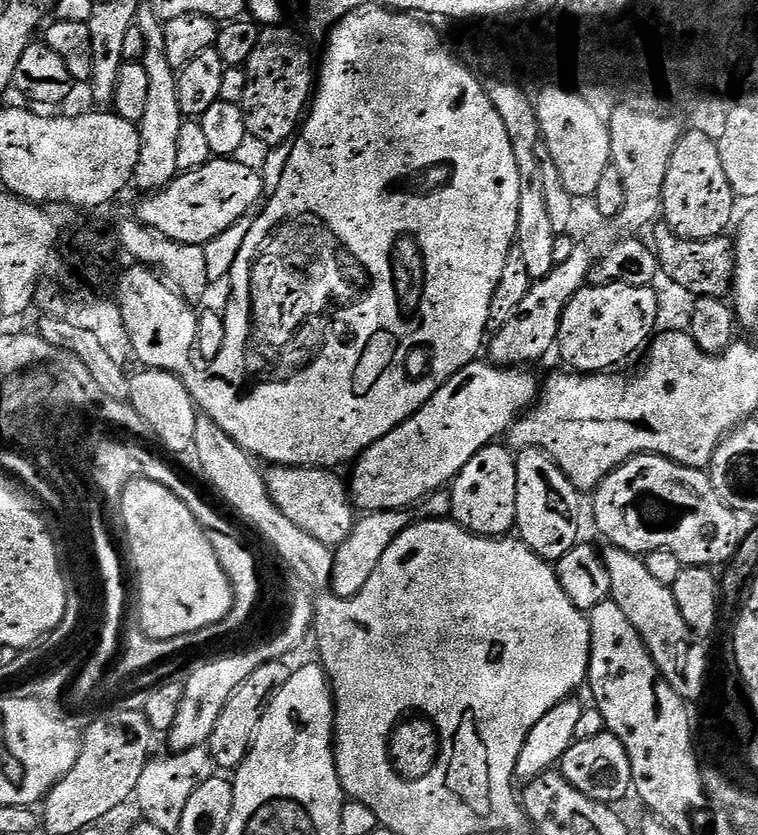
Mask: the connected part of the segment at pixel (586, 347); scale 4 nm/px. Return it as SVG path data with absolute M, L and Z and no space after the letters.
M589 283L578 290L568 303L562 318L560 319L560 329L558 330L558 353L569 364L571 371L576 374L604 374L615 364L623 362L627 356L632 356L640 347L653 339L657 331L656 319L659 318L659 298L657 289L649 286L647 288L635 288L629 284L597 284Z

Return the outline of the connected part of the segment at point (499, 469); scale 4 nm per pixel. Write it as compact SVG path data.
M500 442L487 444L462 470L450 485L452 512L450 518L468 532L478 536L500 538L516 527L518 510L517 453L511 447L503 448Z

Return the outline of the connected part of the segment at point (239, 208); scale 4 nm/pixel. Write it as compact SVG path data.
M214 158L196 172L178 175L168 187L151 198L144 198L138 213L139 221L146 227L156 228L174 243L208 244L240 218L249 215L251 208L265 199L261 173L238 161L236 158Z

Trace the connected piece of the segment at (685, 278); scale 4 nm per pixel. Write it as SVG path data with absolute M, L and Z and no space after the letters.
M660 222L654 227L654 250L657 259L660 262L661 273L678 286L684 287L692 293L693 297L702 296L718 296L727 297L732 290L732 278L736 275L736 250L735 247L728 248L712 248L716 246L706 246L702 240L688 240L684 236L680 236L677 232L673 232L668 224Z

